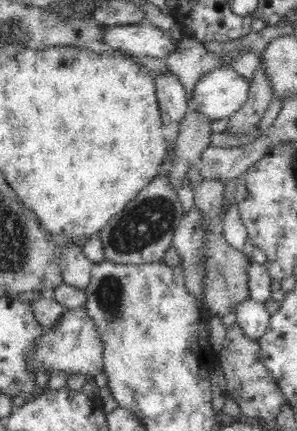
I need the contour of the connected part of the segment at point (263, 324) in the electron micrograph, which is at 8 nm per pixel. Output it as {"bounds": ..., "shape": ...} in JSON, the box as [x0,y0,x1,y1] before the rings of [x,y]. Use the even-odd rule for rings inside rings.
{"bounds":[234,297,271,341],"shape":[[[250,297],[237,305],[234,311],[236,324],[241,327],[245,335],[257,341],[269,327],[271,313],[267,312],[264,304]]]}

